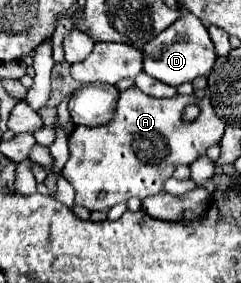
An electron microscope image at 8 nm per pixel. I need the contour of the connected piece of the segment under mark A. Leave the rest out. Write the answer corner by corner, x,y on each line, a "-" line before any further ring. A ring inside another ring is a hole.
127,88
121,92
115,108
113,120
109,120
103,126
75,126
69,134
69,150
71,156
63,168
63,178
73,186
75,190
75,204
87,208
89,212
101,210
109,212
115,204
127,202
129,198
137,196
139,200
147,196
155,196
163,190
163,182
171,178
175,168
179,166
191,166
199,156
207,154
207,148
221,142
225,134
225,124
221,118
217,118
209,96
195,98
195,96
173,96
173,98
153,98
139,88
-
187,104
197,104
201,108
201,114
195,122
185,124
181,122
181,112
-
99,192
105,192
107,196
103,200
97,198

